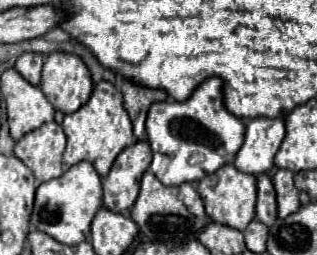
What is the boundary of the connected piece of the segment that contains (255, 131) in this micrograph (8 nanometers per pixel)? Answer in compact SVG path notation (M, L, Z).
M256 117L246 123L244 143L234 157L234 167L242 173L260 175L274 167L276 149L284 139L284 121L282 119L268 119Z

